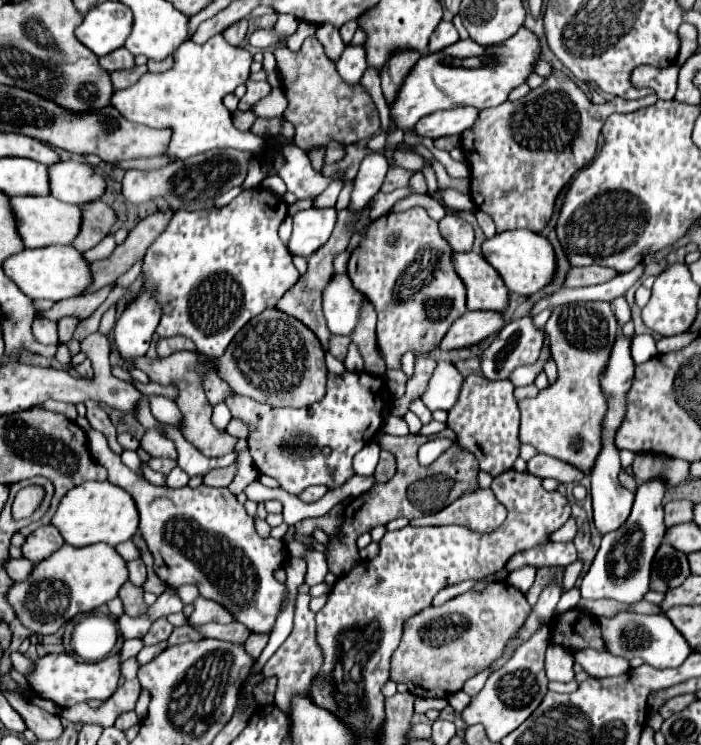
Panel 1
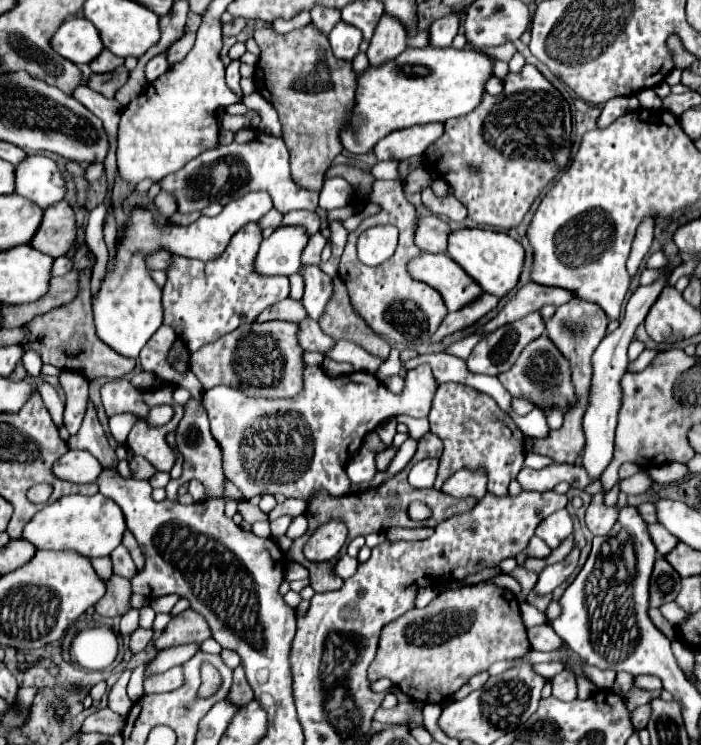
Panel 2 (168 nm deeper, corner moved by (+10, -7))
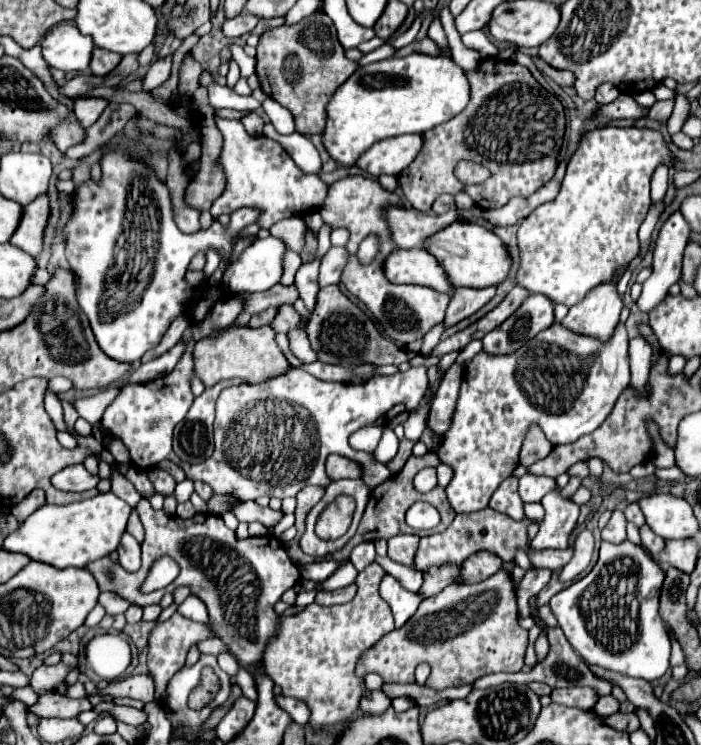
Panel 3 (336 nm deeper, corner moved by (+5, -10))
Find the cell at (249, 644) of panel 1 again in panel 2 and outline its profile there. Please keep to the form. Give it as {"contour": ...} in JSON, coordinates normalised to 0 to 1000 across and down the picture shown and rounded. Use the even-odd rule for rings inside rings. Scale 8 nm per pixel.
{"contour":[[[344,893],[332,901],[332,919],[330,919],[324,938],[332,941],[332,946],[350,946],[352,941],[361,941],[361,928],[358,928],[352,911],[350,911]]]}

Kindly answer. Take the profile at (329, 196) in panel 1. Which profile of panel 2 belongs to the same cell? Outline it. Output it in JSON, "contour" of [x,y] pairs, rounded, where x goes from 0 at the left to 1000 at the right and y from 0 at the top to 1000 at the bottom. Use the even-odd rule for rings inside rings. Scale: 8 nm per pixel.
{"contour":[[[415,283],[404,289],[401,302],[429,302],[435,305],[435,310],[441,310],[441,318],[444,318],[455,310],[458,294],[452,291],[452,286],[444,286],[444,283]]]}

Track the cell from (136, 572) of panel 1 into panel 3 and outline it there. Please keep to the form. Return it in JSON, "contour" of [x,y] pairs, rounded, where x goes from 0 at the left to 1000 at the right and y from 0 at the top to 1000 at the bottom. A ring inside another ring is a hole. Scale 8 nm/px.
{"contour":[[[183,714],[174,719],[168,744],[171,744],[171,760],[180,768],[194,768],[200,762],[200,730]]]}

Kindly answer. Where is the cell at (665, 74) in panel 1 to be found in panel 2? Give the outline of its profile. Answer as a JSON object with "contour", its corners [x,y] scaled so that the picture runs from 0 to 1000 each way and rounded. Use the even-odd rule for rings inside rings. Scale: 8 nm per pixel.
{"contour":[[[920,119],[909,128],[912,138],[917,141],[917,146],[926,146],[926,149],[940,149],[943,146],[943,133],[934,128],[932,119]]]}

